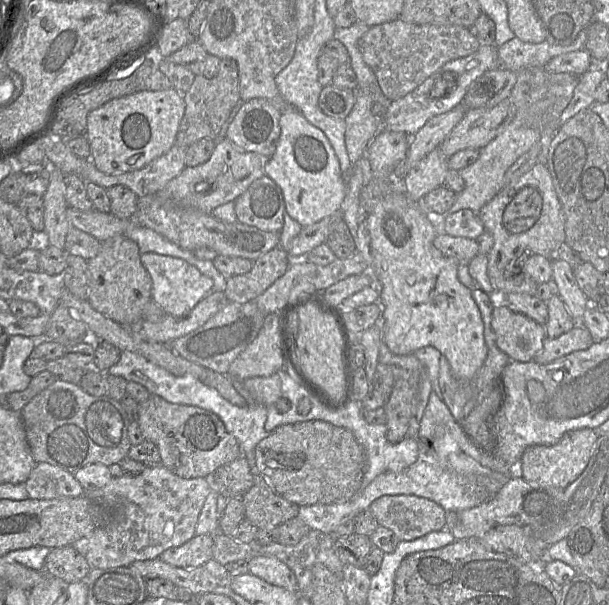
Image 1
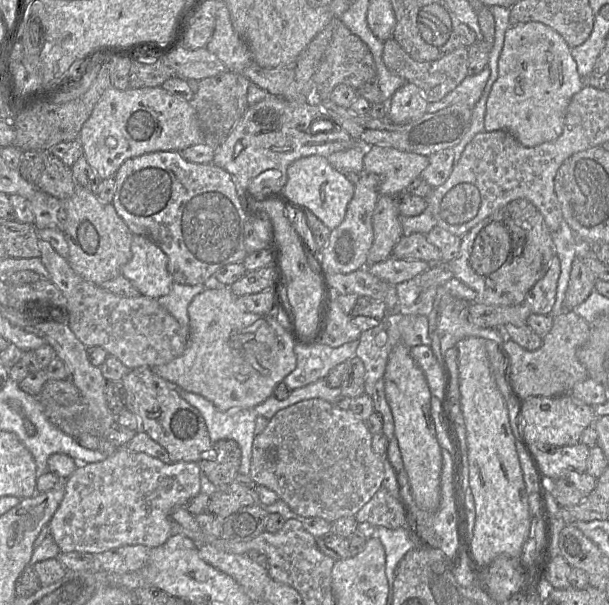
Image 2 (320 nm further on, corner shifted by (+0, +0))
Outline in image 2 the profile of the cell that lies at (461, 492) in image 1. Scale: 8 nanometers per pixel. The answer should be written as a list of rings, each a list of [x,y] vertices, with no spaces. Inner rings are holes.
[[[320,398],[303,400],[278,411],[265,430],[255,436],[249,476],[256,485],[274,491],[300,519],[319,517],[333,523],[342,517],[354,517],[382,487],[384,479],[383,458],[373,451],[372,436],[365,421],[350,409],[340,409]]]

